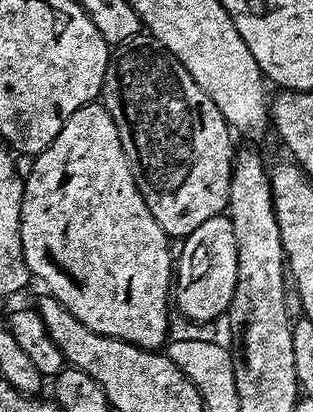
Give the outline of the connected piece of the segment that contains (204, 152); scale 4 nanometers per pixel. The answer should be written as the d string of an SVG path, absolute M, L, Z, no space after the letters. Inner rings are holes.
M139 33L135 39L117 44L113 48L110 64L102 82L100 102L108 109L112 121L120 133L120 145L124 149L128 165L132 169L134 184L140 189L152 217L156 217L156 225L160 225L160 229L164 229L166 236L173 237L175 240L178 238L178 241L185 240L186 236L191 235L196 229L200 229L200 225L204 225L204 221L212 221L212 217L223 214L229 208L228 193L230 192L230 178L234 172L236 154L236 146L234 147L233 141L230 140L232 128L220 113L220 109L216 109L216 105L212 105L212 101L200 89L200 85L196 85L196 81L190 76L188 69L184 69L184 65L180 65L180 61L176 61L176 57L172 53L168 53L168 49L164 49L164 45L160 45L146 33Z

